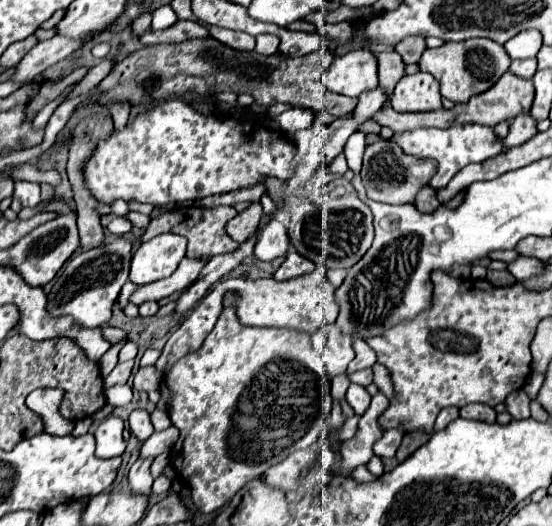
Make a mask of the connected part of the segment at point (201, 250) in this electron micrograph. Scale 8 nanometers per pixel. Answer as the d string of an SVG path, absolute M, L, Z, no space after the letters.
M192 207L192 209L178 209L178 211L168 211L160 217L152 217L148 229L142 235L142 241L154 239L156 235L162 233L176 233L188 239L188 251L186 257L188 259L200 259L200 257L214 257L214 255L222 255L222 253L232 253L238 249L238 243L232 241L226 231L224 225L236 215L234 207L214 207L214 209L200 209L200 207Z

